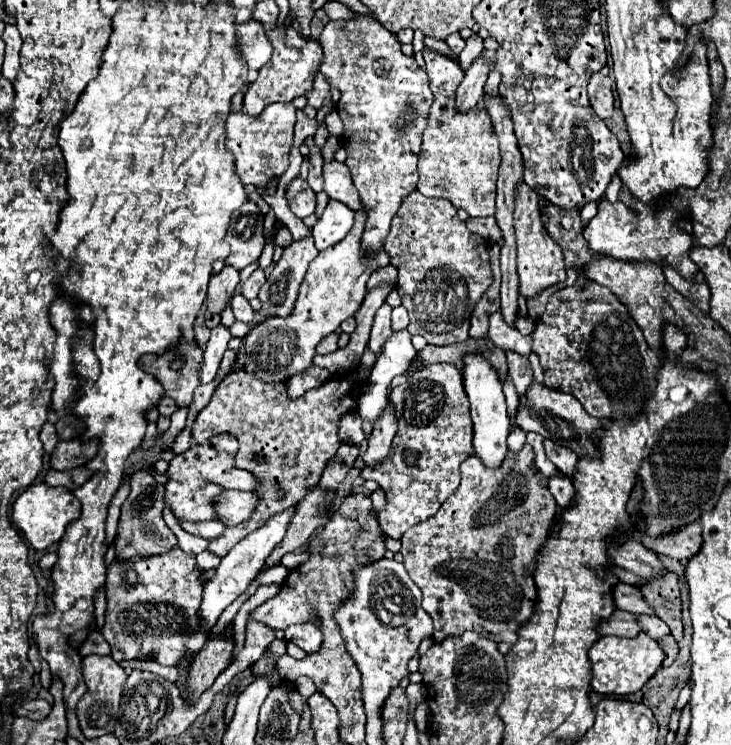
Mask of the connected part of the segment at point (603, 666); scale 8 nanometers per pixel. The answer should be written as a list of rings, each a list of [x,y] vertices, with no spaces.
[[[639,633],[633,639],[613,637],[613,635],[599,637],[593,643],[593,647],[589,649],[589,661],[591,661],[591,671],[593,671],[591,687],[597,693],[603,693],[603,695],[629,695],[629,693],[635,693],[647,683],[649,677],[655,675],[655,671],[659,669],[663,657],[665,657],[663,649],[647,633]]]

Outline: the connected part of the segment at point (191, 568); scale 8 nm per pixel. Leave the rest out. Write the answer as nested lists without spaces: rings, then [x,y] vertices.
[[[173,547],[169,553],[159,557],[137,557],[137,561],[133,561],[133,571],[137,573],[139,581],[133,587],[121,585],[121,577],[125,577],[121,569],[125,569],[125,565],[121,565],[121,561],[117,559],[107,567],[107,613],[101,635],[111,645],[111,657],[115,661],[151,659],[159,665],[177,665],[185,653],[185,641],[199,629],[201,593],[207,583],[207,579],[203,579],[205,571],[197,567],[195,555],[185,553],[181,547]]]

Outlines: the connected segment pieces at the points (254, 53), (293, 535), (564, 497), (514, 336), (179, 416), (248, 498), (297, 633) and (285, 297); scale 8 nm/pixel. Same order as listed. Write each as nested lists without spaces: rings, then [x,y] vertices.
[[[249,21],[249,23],[241,25],[239,51],[249,69],[253,69],[253,71],[261,69],[271,57],[271,49],[273,47],[267,37],[267,31],[259,21]]]
[[[311,489],[303,501],[297,503],[297,513],[285,533],[285,539],[273,549],[273,553],[269,555],[269,559],[265,561],[265,567],[277,565],[281,561],[281,557],[285,553],[295,551],[297,547],[301,547],[307,537],[325,523],[327,517],[327,507],[331,505],[333,495],[325,495],[321,493],[321,489]]]
[[[551,477],[549,479],[549,491],[561,509],[569,509],[573,505],[575,487],[573,487],[569,477]]]
[[[493,313],[493,317],[491,317],[489,339],[497,347],[501,347],[503,351],[515,351],[515,353],[525,355],[525,357],[531,355],[531,337],[521,335],[517,329],[505,325],[501,319],[501,313]]]
[[[187,407],[177,409],[177,411],[171,415],[171,427],[167,429],[167,433],[163,435],[161,441],[171,441],[171,439],[175,439],[175,437],[181,433],[181,429],[185,427],[185,419],[187,419]]]
[[[229,491],[221,493],[217,497],[217,517],[227,527],[237,527],[253,515],[253,509],[257,507],[257,493],[253,491]]]
[[[317,613],[311,615],[309,621],[301,623],[301,625],[293,625],[285,629],[285,639],[299,645],[303,651],[307,653],[315,653],[321,643],[323,643],[323,633],[321,633],[321,621],[317,617]]]
[[[305,237],[305,239],[299,239],[299,241],[291,241],[291,245],[287,245],[283,249],[283,255],[279,259],[279,263],[275,263],[273,269],[267,271],[267,281],[263,283],[261,291],[259,291],[259,299],[263,301],[263,307],[261,311],[255,313],[255,319],[249,323],[249,329],[255,327],[257,323],[261,323],[265,317],[271,317],[271,315],[289,315],[291,309],[293,309],[293,303],[297,299],[297,291],[299,291],[299,285],[307,273],[307,267],[309,263],[317,257],[317,249],[313,245],[313,239],[311,237]]]

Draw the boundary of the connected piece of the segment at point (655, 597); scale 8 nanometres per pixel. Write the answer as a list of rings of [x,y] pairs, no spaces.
[[[673,571],[661,573],[661,577],[653,577],[653,581],[645,581],[643,585],[635,585],[645,601],[653,607],[655,615],[663,619],[671,635],[679,641],[683,637],[683,623],[681,623],[681,591],[677,583],[677,575]]]

